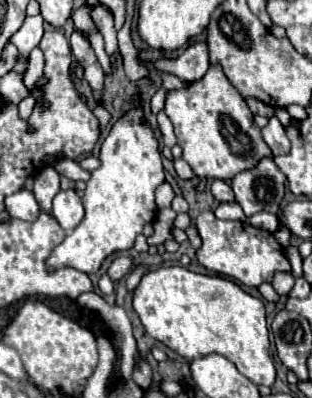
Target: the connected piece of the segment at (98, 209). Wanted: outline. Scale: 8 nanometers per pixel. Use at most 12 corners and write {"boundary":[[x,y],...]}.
{"boundary":[[143,105],[111,125],[85,217],[49,269],[95,273],[155,221],[165,183]]}

